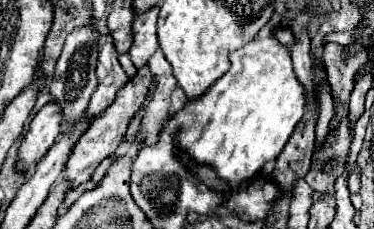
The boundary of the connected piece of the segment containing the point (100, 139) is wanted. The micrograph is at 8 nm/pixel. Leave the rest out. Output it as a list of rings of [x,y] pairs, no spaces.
[[[148,65],[140,67],[140,69],[136,71],[136,75],[126,83],[126,87],[122,87],[122,89],[116,93],[114,103],[112,103],[102,115],[98,115],[98,117],[90,123],[88,131],[86,131],[86,133],[80,137],[80,141],[76,143],[76,147],[74,147],[74,151],[72,151],[72,155],[70,155],[68,163],[66,163],[66,169],[64,169],[64,173],[62,173],[62,175],[72,183],[72,187],[76,187],[76,185],[80,185],[80,183],[88,183],[88,181],[90,181],[90,175],[94,173],[94,167],[98,167],[98,163],[102,163],[102,159],[110,157],[110,155],[116,151],[116,147],[124,141],[126,131],[128,131],[128,125],[130,125],[130,123],[134,121],[134,117],[140,113],[142,105],[144,105],[146,99],[148,99],[148,93],[150,93],[152,85],[154,85],[154,77],[152,77]]]

